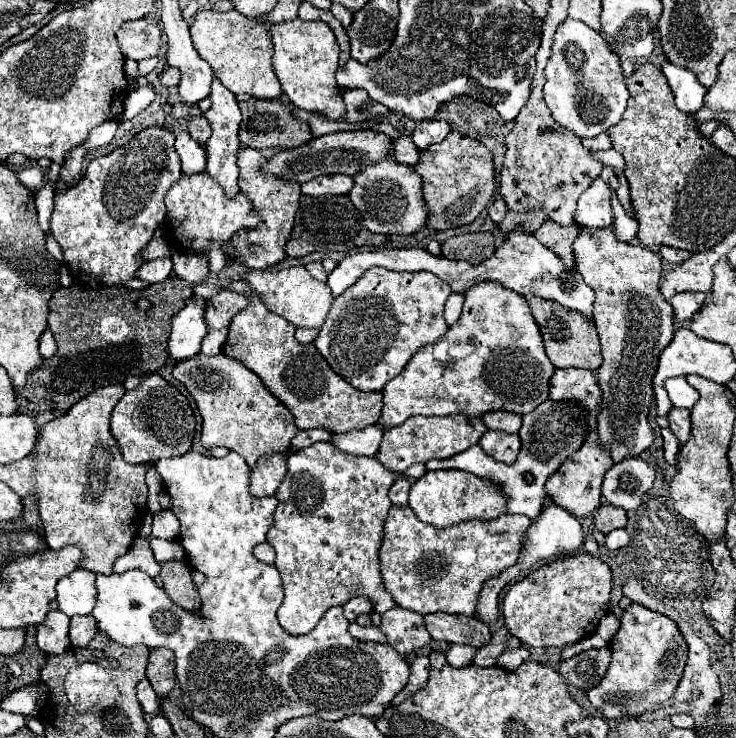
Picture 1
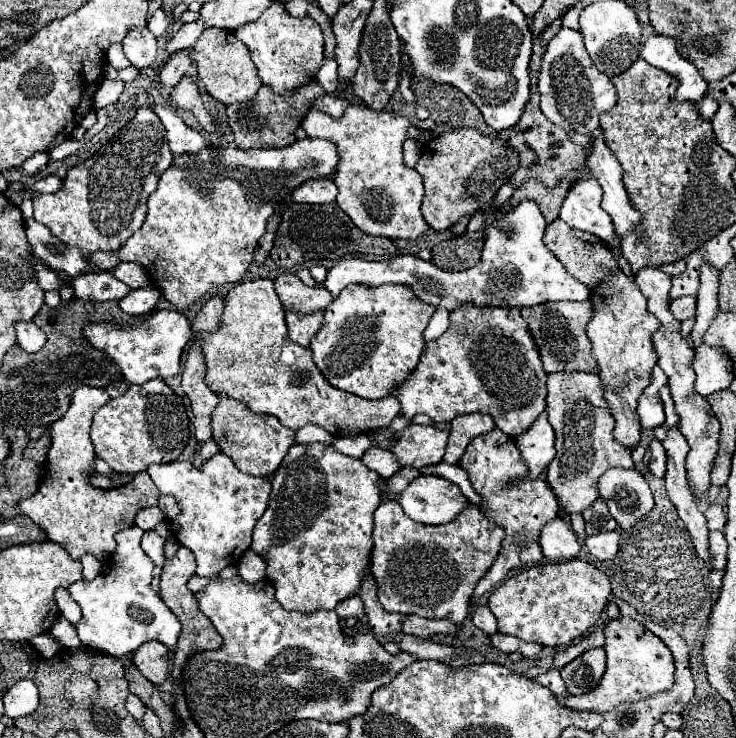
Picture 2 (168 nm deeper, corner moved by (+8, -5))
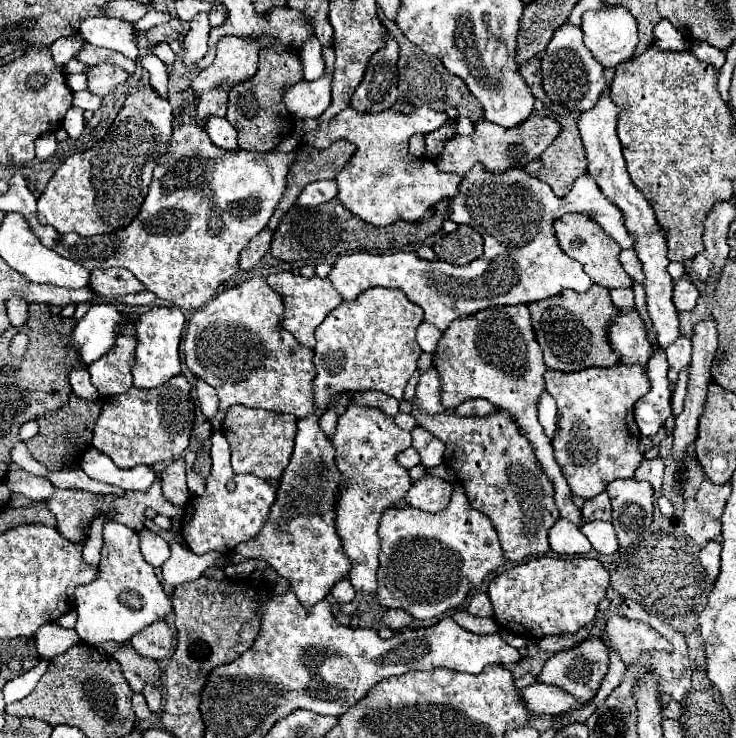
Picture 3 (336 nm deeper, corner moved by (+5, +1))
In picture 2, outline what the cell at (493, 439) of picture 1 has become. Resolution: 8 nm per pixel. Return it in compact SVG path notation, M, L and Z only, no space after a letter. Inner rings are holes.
M499 428L473 438L465 454L461 456L459 466L467 470L475 492L485 502L481 506L483 516L499 524L505 530L505 540L501 544L501 552L497 560L493 562L489 572L479 580L475 588L475 600L477 600L485 592L493 590L499 582L503 582L511 570L533 566L543 560L543 552L539 546L539 534L541 534L541 528L557 516L557 498L543 478L533 478L533 480L527 478L529 468L523 462L515 440L505 436Z

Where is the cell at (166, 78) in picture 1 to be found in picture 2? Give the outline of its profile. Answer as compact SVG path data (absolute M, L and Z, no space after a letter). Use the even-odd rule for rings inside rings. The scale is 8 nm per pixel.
M185 48L169 58L169 62L163 66L163 70L159 74L163 86L175 86L183 76L189 76L189 78L197 80L197 86L201 88L201 80L197 76L197 66L193 64L189 54L191 54L191 48Z

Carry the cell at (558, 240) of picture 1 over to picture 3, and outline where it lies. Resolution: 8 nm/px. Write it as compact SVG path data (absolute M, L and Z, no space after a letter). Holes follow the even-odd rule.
M564 214L562 218L558 218L554 222L554 230L556 230L556 238L560 248L574 260L578 260L584 266L584 272L592 278L594 284L600 284L604 288L632 288L632 278L628 278L628 274L622 268L622 262L618 258L620 254L620 246L588 216L584 214Z

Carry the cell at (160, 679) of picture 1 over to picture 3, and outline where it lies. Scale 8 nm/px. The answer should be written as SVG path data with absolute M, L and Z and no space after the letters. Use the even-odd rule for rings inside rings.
M154 622L144 630L140 630L140 634L136 634L130 642L140 656L160 662L170 656L172 632L166 622Z

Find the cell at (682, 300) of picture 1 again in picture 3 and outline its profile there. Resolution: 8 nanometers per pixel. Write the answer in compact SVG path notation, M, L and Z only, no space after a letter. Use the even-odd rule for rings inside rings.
M682 278L674 284L674 306L676 306L678 312L694 310L696 302L698 302L698 296L700 296L700 292L698 292L696 284L692 284L690 280Z

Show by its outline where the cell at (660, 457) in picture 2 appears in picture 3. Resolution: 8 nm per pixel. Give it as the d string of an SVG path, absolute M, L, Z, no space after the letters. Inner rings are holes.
M656 456L652 460L644 458L640 462L640 466L636 468L634 478L636 480L646 480L646 482L652 484L654 490L660 490L660 486L662 486L662 474L664 474L664 458Z

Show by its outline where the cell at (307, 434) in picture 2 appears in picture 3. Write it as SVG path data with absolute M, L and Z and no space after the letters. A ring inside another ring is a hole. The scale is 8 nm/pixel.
M328 410L320 416L320 428L324 430L326 436L332 436L336 432L336 422L338 422L338 414L334 410Z

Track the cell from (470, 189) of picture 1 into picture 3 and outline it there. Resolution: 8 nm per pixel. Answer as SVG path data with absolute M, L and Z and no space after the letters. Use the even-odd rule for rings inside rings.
M530 116L528 120L524 120L522 124L518 124L514 128L502 128L502 126L496 126L496 124L482 118L482 120L474 122L472 134L452 136L444 144L442 152L436 158L432 158L432 162L436 164L438 170L460 174L460 176L468 174L468 170L472 170L472 166L476 166L476 164L482 164L488 172L500 172L502 174L502 170L526 166L528 162L540 158L540 154L554 142L558 132L560 132L560 122L554 118Z

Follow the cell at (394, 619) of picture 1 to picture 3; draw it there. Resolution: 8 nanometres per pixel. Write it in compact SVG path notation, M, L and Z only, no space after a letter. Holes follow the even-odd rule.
M350 406L346 414L338 418L336 434L330 438L336 446L336 462L338 470L346 476L348 488L340 494L338 502L338 534L342 538L344 552L352 562L352 570L348 574L350 584L360 594L376 594L378 586L378 554L380 554L380 540L378 540L378 522L386 508L396 506L400 498L412 486L412 478L408 470L398 466L396 454L406 450L412 442L410 432L400 430L394 424L392 416L386 416L378 408L362 408Z

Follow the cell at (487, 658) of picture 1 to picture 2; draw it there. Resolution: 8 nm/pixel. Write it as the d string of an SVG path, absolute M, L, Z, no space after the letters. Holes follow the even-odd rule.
M477 606L475 612L473 612L473 620L475 620L475 626L481 628L489 636L493 636L497 632L495 616L493 616L493 612L487 606Z

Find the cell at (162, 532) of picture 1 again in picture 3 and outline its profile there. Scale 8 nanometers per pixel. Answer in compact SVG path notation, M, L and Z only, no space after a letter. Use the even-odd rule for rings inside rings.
M148 528L140 530L138 534L140 534L140 548L144 554L144 560L150 562L152 566L162 566L170 556L168 542L160 534L156 534Z

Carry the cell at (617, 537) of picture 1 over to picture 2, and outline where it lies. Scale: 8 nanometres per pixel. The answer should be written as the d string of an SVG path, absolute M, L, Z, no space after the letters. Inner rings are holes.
M619 530L587 536L585 546L597 560L613 560L619 550Z

